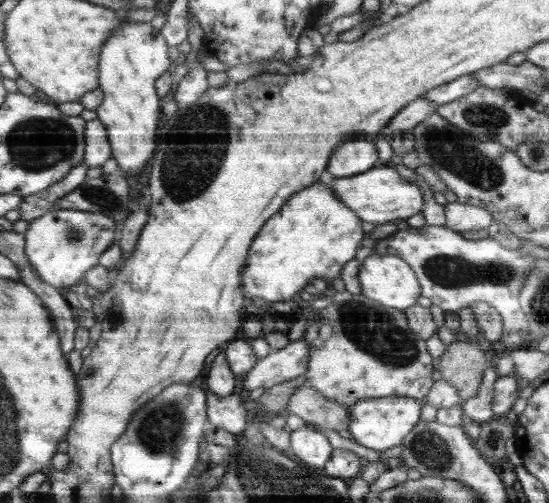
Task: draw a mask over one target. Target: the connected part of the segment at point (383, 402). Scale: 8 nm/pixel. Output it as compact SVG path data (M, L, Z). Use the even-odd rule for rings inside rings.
M411 397L366 398L349 407L349 427L355 442L381 453L402 444L404 438L419 423L421 401Z

